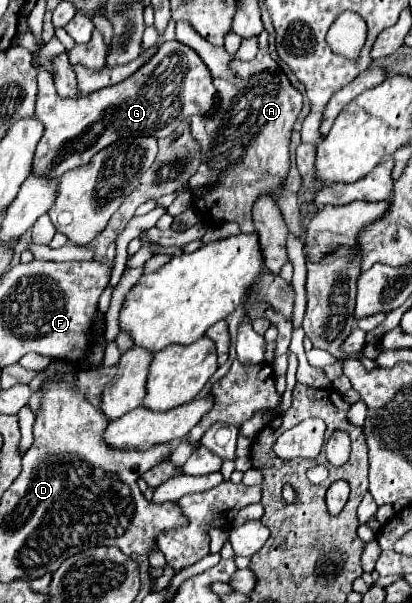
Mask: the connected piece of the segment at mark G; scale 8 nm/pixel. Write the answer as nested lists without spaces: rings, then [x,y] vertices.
[[[163,41],[159,43],[157,51],[151,55],[151,59],[141,65],[131,77],[125,81],[99,89],[91,95],[87,95],[87,103],[79,103],[79,99],[63,99],[57,95],[53,77],[49,71],[45,71],[37,61],[33,63],[37,71],[39,81],[39,93],[37,93],[37,107],[35,117],[39,117],[45,125],[45,133],[37,145],[35,159],[33,159],[33,171],[45,173],[49,177],[61,177],[65,171],[75,169],[83,163],[87,163],[95,153],[99,153],[103,147],[115,143],[121,137],[169,137],[183,121],[187,121],[193,115],[209,115],[209,111],[217,103],[217,89],[213,85],[213,77],[209,67],[203,63],[203,59],[187,45],[179,41]]]

